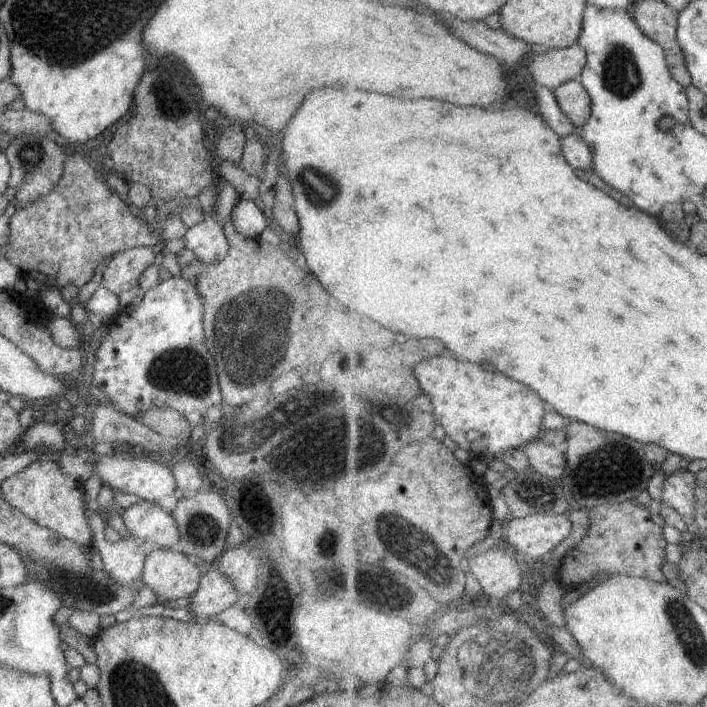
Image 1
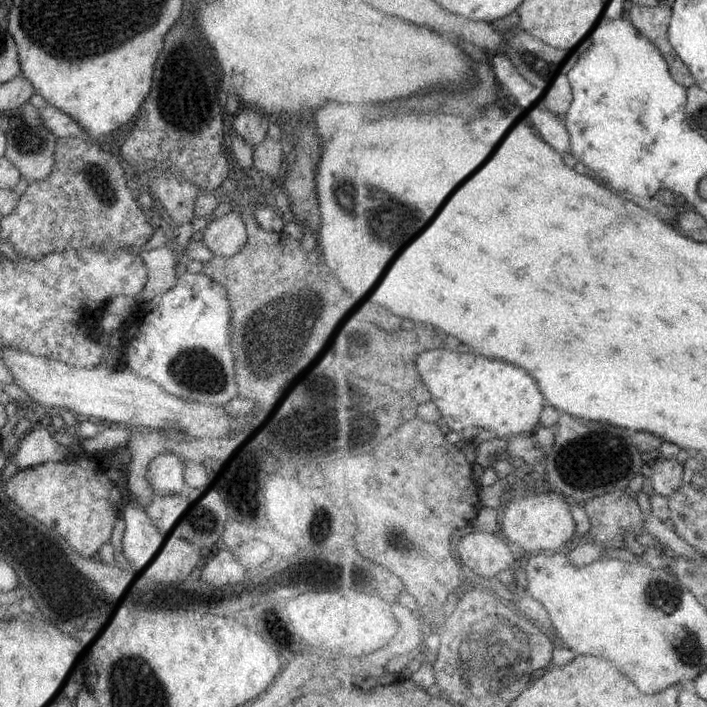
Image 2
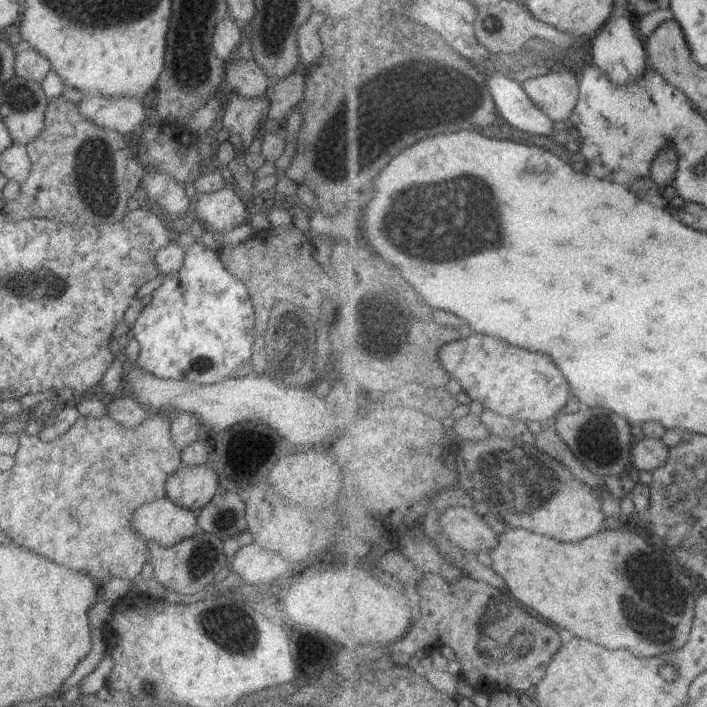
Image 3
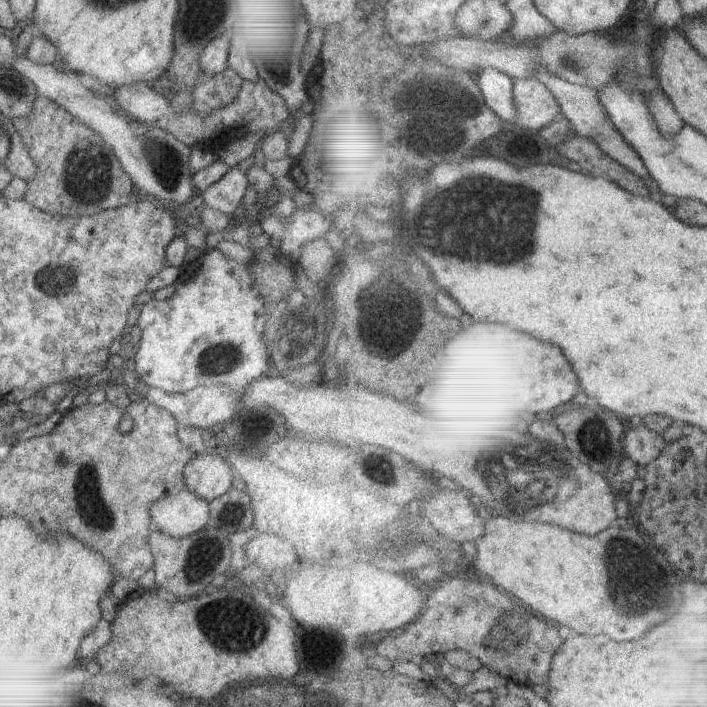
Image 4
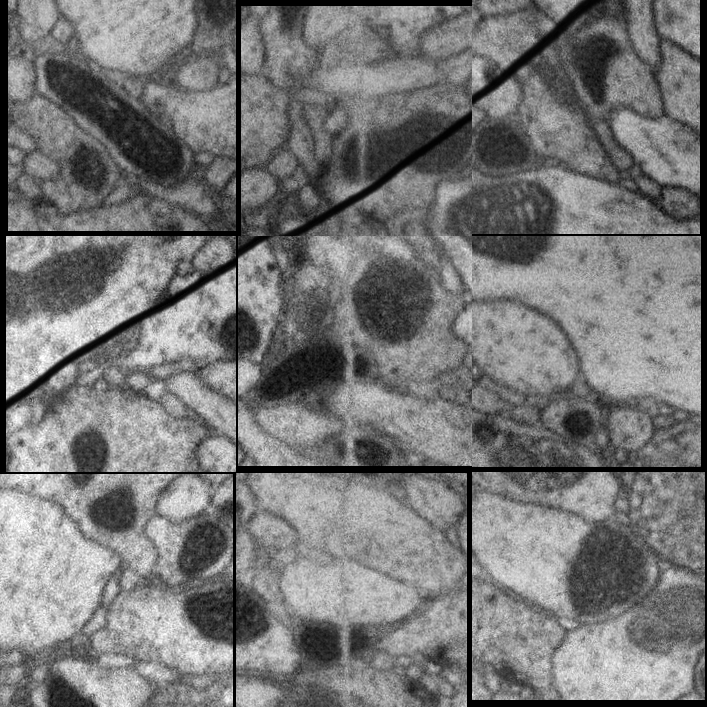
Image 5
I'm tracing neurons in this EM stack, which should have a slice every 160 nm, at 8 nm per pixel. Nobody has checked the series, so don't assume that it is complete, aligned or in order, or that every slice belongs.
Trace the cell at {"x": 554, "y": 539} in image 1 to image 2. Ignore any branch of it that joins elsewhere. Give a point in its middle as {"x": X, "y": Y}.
{"x": 539, "y": 523}

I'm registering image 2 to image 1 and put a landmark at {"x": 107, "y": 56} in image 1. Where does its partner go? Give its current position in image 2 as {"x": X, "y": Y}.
{"x": 111, "y": 59}

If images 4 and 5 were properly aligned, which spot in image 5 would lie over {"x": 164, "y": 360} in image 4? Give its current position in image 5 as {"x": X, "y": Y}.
{"x": 163, "y": 351}

